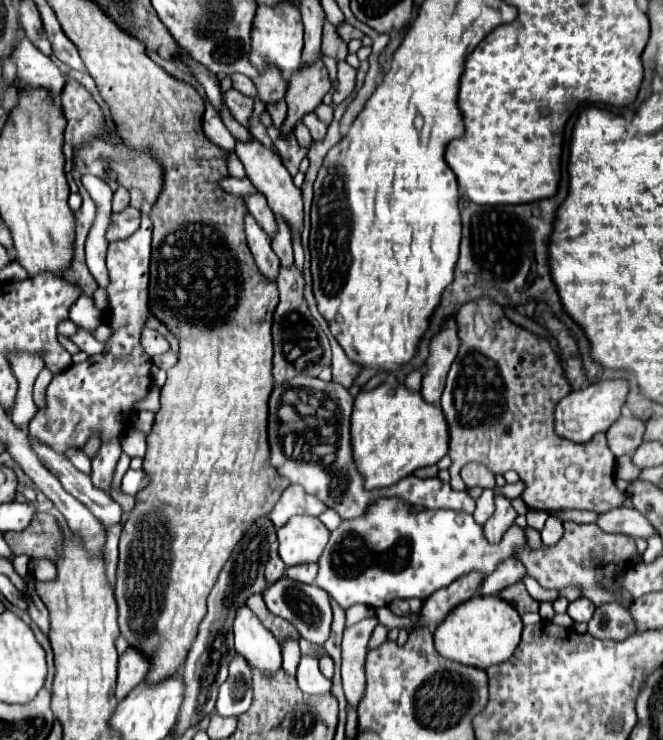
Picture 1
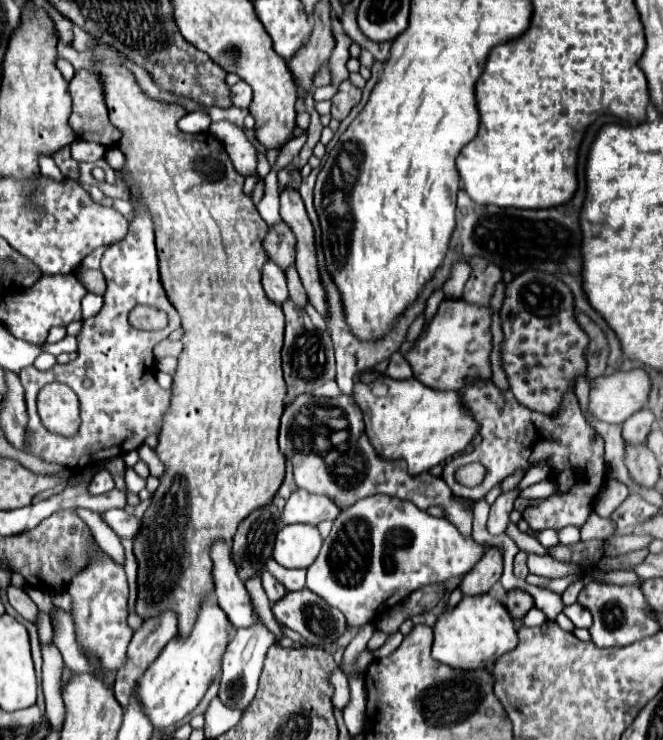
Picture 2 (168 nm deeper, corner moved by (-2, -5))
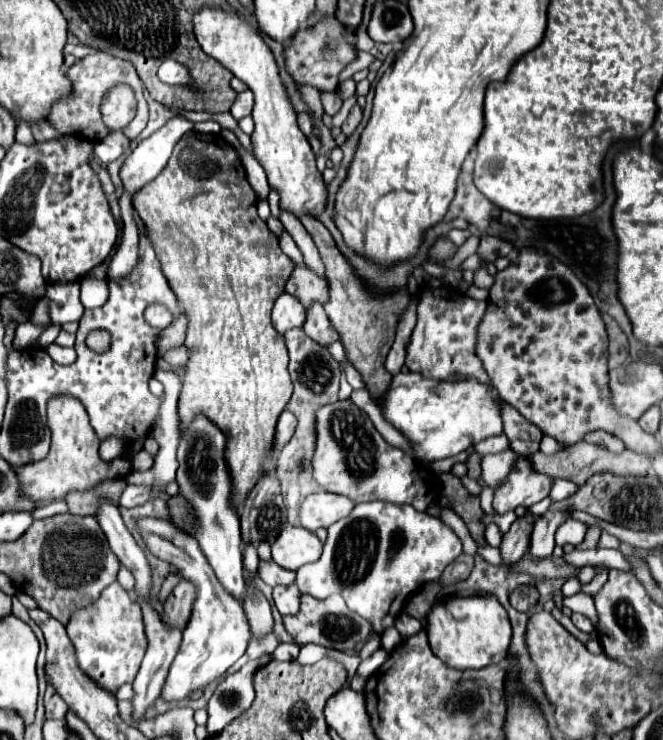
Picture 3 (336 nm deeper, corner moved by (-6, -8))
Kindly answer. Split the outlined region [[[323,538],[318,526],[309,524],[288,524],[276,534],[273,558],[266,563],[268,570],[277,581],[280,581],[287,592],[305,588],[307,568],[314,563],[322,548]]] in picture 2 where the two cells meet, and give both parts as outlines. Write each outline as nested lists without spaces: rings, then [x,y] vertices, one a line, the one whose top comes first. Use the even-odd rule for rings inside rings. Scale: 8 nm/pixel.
[[[288,524],[276,534],[273,559],[289,569],[307,569],[322,548],[318,526]]]
[[[272,558],[267,561],[265,570],[268,570],[277,581],[280,581],[286,587],[287,592],[305,588],[307,569],[289,569]]]

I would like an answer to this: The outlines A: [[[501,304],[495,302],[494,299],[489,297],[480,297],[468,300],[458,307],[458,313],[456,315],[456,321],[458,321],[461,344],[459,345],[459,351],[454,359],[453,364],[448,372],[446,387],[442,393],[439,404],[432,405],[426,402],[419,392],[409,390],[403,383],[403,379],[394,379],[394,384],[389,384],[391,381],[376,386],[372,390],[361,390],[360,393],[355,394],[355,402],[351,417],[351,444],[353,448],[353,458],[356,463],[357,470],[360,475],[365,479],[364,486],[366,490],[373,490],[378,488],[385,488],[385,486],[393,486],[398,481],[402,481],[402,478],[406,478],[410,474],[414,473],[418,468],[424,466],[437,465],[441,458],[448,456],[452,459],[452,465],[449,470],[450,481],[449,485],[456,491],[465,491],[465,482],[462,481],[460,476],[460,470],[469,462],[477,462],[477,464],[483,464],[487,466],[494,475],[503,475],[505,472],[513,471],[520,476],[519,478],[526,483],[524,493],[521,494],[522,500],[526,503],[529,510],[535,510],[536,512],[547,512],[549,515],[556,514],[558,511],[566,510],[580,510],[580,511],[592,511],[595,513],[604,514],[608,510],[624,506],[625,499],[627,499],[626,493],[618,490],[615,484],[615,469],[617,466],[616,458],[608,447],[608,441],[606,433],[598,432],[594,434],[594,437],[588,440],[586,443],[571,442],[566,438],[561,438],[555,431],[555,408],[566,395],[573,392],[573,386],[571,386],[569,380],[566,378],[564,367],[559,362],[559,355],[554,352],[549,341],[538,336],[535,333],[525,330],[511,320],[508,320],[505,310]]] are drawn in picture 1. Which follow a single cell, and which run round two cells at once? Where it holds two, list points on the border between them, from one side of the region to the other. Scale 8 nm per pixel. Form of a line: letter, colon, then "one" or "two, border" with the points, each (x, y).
A: two, border (439, 404), (448, 426), (448, 453)

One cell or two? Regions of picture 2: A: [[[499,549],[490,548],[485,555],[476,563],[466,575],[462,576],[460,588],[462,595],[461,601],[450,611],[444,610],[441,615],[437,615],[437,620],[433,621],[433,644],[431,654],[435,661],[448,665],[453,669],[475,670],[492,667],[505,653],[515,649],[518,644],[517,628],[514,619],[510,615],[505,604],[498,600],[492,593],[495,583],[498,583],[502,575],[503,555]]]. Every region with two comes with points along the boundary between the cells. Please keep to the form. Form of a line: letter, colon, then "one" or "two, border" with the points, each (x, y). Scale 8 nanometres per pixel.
A: two, border (491, 593), (486, 592), (464, 596)

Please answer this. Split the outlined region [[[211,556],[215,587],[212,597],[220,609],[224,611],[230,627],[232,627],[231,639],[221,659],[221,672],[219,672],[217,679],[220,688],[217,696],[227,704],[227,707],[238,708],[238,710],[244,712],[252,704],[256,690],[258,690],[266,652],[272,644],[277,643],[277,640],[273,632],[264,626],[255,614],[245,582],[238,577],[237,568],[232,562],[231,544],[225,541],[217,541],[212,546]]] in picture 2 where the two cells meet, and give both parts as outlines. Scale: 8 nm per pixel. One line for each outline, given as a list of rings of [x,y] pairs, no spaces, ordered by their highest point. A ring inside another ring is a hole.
[[[217,541],[212,546],[211,556],[215,587],[212,597],[226,614],[230,627],[249,628],[257,624],[258,616],[252,606],[250,594],[232,562],[231,544]]]
[[[262,622],[249,628],[232,629],[231,639],[224,650],[221,659],[221,672],[218,681],[220,683],[218,698],[223,700],[227,707],[238,708],[241,712],[247,710],[258,690],[259,678],[263,669],[266,652],[272,644],[277,643],[276,637]]]

